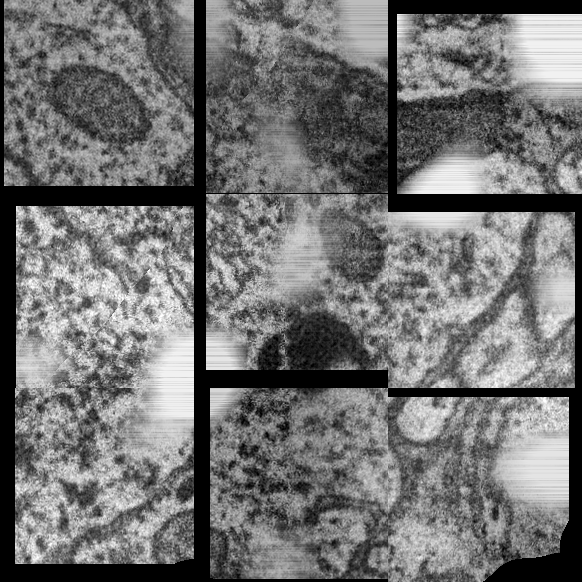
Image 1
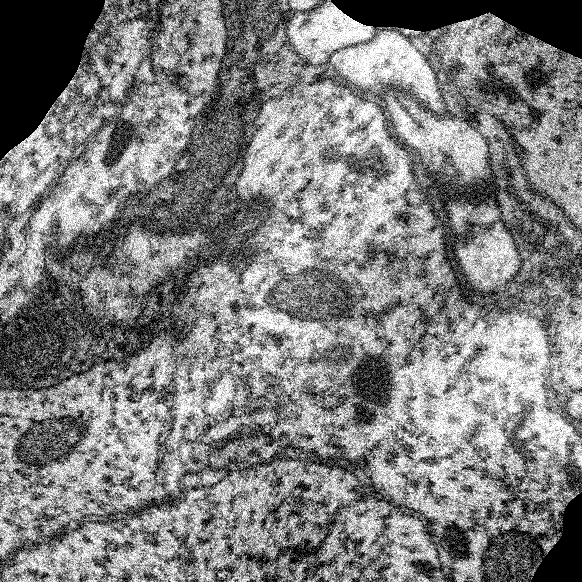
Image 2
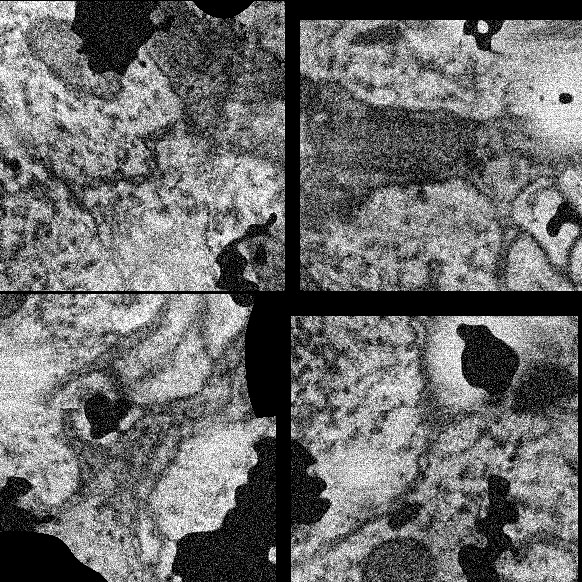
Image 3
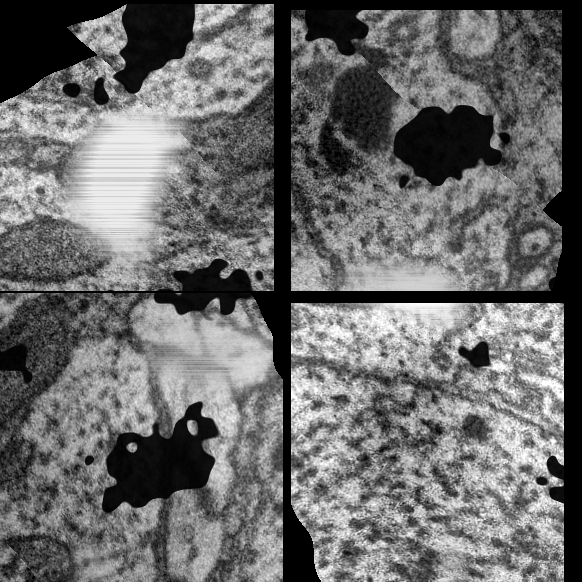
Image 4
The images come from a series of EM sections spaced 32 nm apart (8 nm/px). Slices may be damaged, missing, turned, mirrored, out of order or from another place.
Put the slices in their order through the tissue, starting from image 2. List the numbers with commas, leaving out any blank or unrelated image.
2, 3, 1, 4

